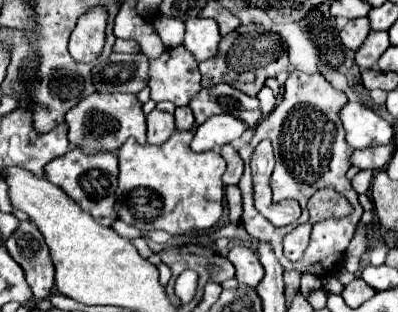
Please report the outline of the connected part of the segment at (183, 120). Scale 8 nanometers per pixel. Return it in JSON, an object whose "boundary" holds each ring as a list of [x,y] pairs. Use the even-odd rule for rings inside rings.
{"boundary":[[[177,107],[177,109],[175,109],[175,123],[177,123],[177,129],[179,129],[179,131],[193,129],[195,119],[193,119],[191,109],[189,109],[189,107]]]}

